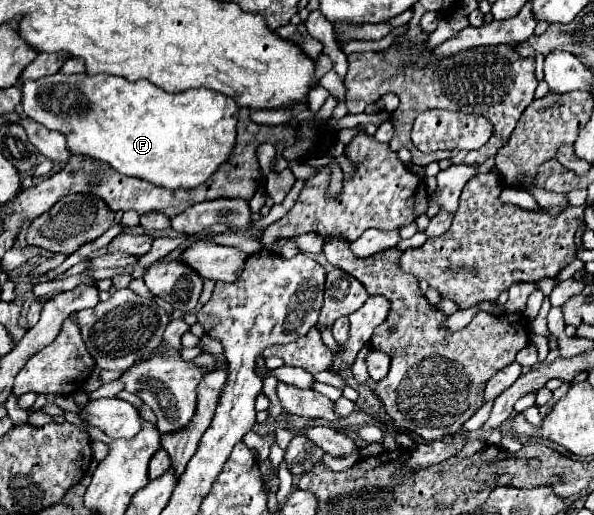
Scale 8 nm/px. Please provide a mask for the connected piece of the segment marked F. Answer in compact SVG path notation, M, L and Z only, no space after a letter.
M56 72L38 80L24 80L20 86L24 114L48 130L58 130L66 136L70 154L82 154L94 160L108 162L116 172L148 180L164 188L196 188L212 176L214 168L230 154L238 122L238 106L232 98L214 90L198 88L178 94L168 94L148 80L128 82L110 74L62 74Z

